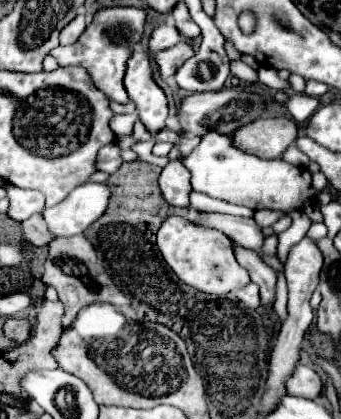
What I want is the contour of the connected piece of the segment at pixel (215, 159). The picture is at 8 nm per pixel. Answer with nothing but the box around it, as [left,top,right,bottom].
[183,134,315,212]

